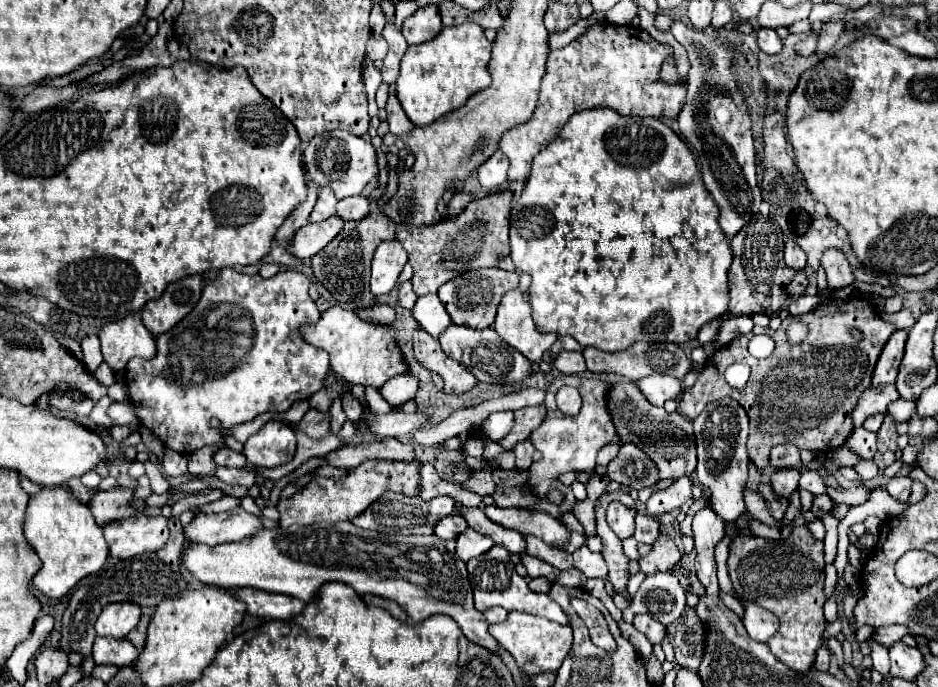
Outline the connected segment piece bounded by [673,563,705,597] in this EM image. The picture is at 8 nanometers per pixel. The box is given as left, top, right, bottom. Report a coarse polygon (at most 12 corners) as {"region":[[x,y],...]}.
{"region":[[681,563],[673,567],[675,573],[681,573],[689,579],[689,593],[703,597],[703,585],[697,575],[681,567]]}

